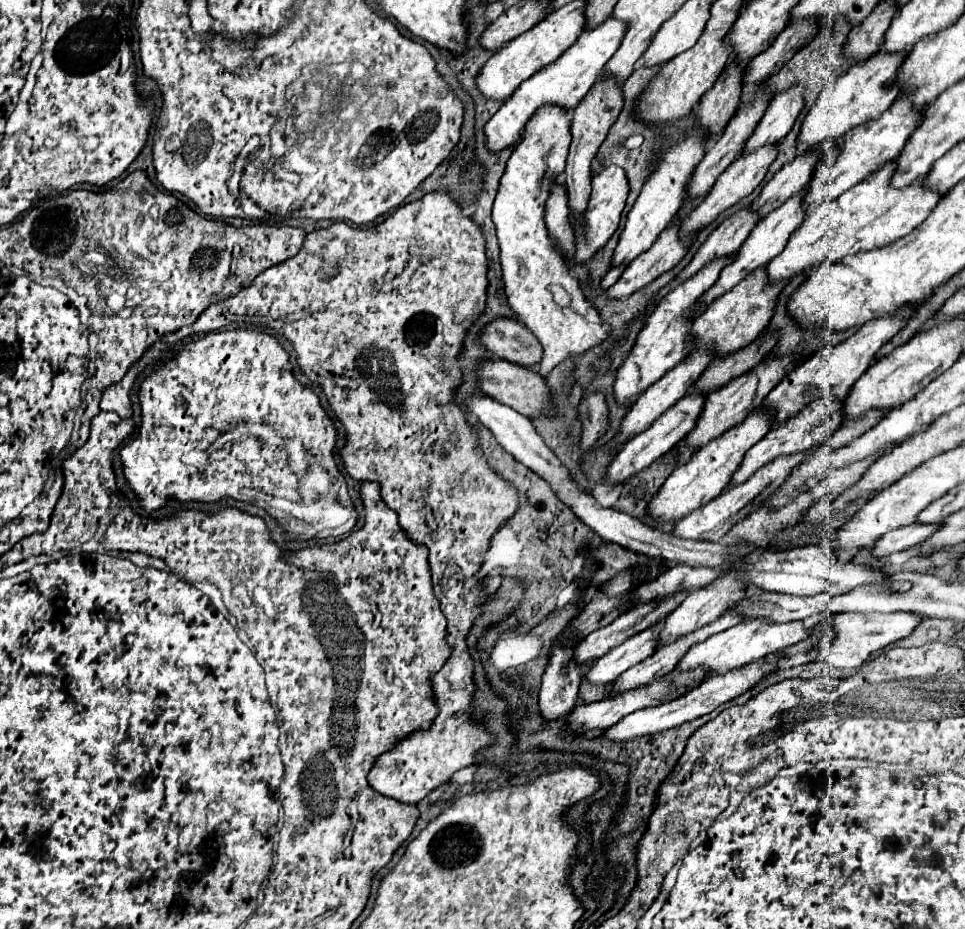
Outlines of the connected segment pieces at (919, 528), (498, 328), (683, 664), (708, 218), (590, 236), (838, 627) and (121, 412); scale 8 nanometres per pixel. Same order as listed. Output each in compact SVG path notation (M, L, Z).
M912 522L908 526L902 526L900 530L892 530L876 542L876 548L874 548L872 554L878 556L878 558L884 558L884 556L890 556L894 552L902 552L902 550L908 550L912 546L918 546L928 536L932 536L940 526L942 526L940 522L934 522L934 524Z
M500 318L488 324L482 334L482 344L488 346L494 356L520 366L538 366L542 360L538 338L518 320Z
M756 618L756 620L746 620L740 626L728 628L720 634L714 634L712 638L708 638L706 642L700 642L696 646L692 646L692 650L688 650L688 654L680 660L680 666L676 670L684 672L684 670L692 670L696 666L708 666L712 672L728 672L732 668L740 668L748 662L754 662L766 654L774 654L780 652L792 644L802 642L804 638L808 638L812 634L810 628L804 626L802 620L796 622L784 622L784 624L776 624L776 622L768 622L766 618Z
M766 144L766 146L760 146L760 150L746 152L746 154L742 154L740 158L736 158L736 160L720 174L720 178L716 180L716 184L714 184L712 190L708 192L706 200L704 200L692 214L688 214L690 218L684 218L684 224L682 224L682 228L680 228L680 236L686 236L686 234L690 234L690 232L702 230L706 224L710 224L712 220L716 220L718 214L722 214L726 208L734 206L738 200L746 198L746 196L764 180L768 168L770 168L770 164L776 160L776 156L778 156L778 146L776 146L776 144Z
M604 166L594 178L592 178L592 196L588 210L584 214L586 224L584 226L574 226L576 234L576 262L586 262L592 258L616 232L620 224L620 216L628 198L628 178L626 172L620 166Z
M844 612L836 614L830 618L832 632L826 632L820 640L820 650L816 660L826 660L832 666L838 668L856 668L864 664L872 652L882 650L896 640L908 638L914 628L922 622L920 616L910 614L910 612L890 612L890 614L880 614L880 612Z
M128 372L118 384L108 386L102 392L100 400L100 410L112 410L120 418L130 418L132 416L132 406L130 406L130 388L134 384L134 372Z

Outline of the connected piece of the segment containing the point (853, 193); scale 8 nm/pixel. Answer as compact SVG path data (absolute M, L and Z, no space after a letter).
M896 158L888 160L880 168L880 172L874 172L872 176L864 178L864 182L852 186L852 190L840 194L840 198L832 198L820 204L816 210L812 210L806 216L804 224L790 236L782 254L778 254L766 266L770 280L778 282L784 278L794 278L796 274L804 272L808 266L814 266L816 262L842 260L848 254L858 254L862 250L886 246L912 232L918 224L922 224L938 204L940 194L936 190L926 188L922 178L918 182L912 182L910 186L892 188L890 180L894 172Z

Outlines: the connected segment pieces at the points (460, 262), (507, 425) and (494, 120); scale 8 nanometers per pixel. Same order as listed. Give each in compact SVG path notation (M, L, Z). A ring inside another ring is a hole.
M434 190L424 194L420 200L414 200L410 204L398 206L394 214L390 214L388 218L384 218L384 222L380 222L378 226L366 226L366 228L358 228L358 226L348 226L346 222L336 222L328 228L320 228L314 230L310 234L306 234L306 240L300 248L300 252L292 258L288 258L286 262L272 266L264 272L260 272L250 286L242 288L238 294L210 304L192 326L184 326L168 336L164 336L164 344L174 346L178 340L190 336L190 334L204 334L204 332L212 332L212 330L220 330L224 326L230 326L232 322L236 326L262 326L268 330L276 330L282 332L292 346L298 352L298 364L302 368L302 372L316 382L316 374L330 374L326 380L322 380L322 390L330 402L330 408L334 410L334 414L338 416L338 420L344 424L346 428L346 446L342 448L342 460L344 466L348 470L348 474L358 480L358 482L378 482L380 484L380 496L382 500L398 514L398 524L400 528L408 534L408 538L412 538L412 542L416 544L424 544L428 548L428 564L430 564L430 574L432 574L432 584L434 584L434 594L440 600L440 608L448 620L448 642L450 646L454 646L452 658L448 658L448 662L442 666L442 670L432 676L432 684L436 690L436 702L438 702L438 716L432 724L432 730L426 730L420 734L412 734L412 738L406 738L404 742L400 742L400 748L396 746L396 750L392 750L392 754L382 754L376 760L376 766L370 770L368 774L368 782L374 790L378 790L380 794L394 798L402 804L416 804L422 798L426 798L430 792L434 792L438 786L442 786L444 782L448 782L452 778L454 772L470 766L476 762L476 756L494 744L494 734L490 734L484 726L484 720L472 720L470 716L470 708L472 708L472 700L474 700L474 692L476 692L476 684L474 684L474 660L468 652L468 644L466 644L466 636L474 624L474 620L482 614L482 606L494 598L494 594L488 594L482 586L482 578L478 578L478 572L482 568L482 560L484 554L490 548L490 540L492 536L500 530L500 526L506 524L506 520L518 510L518 490L512 482L502 480L486 462L484 452L478 444L478 432L474 430L474 426L468 422L466 414L462 412L462 408L454 402L454 392L456 388L462 384L462 368L458 366L458 356L462 354L462 346L464 346L464 338L468 334L468 330L472 328L472 324L476 322L476 318L486 310L486 288L488 288L488 258L486 258L486 242L482 236L482 228L476 226L472 222L470 216L462 214L462 208L450 198L450 194L446 190Z
M472 396L468 398L468 410L494 434L494 438L500 442L500 446L514 456L514 460L518 460L520 464L524 464L526 468L530 468L534 474L538 474L550 488L552 492L558 496L558 500L568 506L572 510L572 514L584 522L594 534L598 534L600 538L604 538L606 542L614 542L626 550L632 550L636 554L642 556L650 556L650 558L664 558L666 562L684 562L690 566L706 566L712 562L724 562L724 550L728 550L728 546L724 544L712 544L712 542L702 542L702 540L686 540L674 534L666 534L658 528L652 528L644 522L640 522L638 518L632 518L624 512L618 512L614 508L602 508L592 494L588 494L586 490L582 490L574 476L570 474L570 470L554 456L554 452L544 444L542 436L536 432L536 428L532 426L532 420L528 416L518 414L516 410L492 400L490 396Z
M614 16L606 18L602 24L598 24L592 30L586 30L574 46L570 46L552 66L546 66L542 72L536 72L532 78L524 80L520 88L504 102L504 106L490 118L486 124L486 144L492 152L498 152L502 148L508 148L516 142L520 142L524 124L528 118L544 104L556 104L562 108L576 108L578 102L586 96L586 92L592 88L592 84L600 78L604 72L606 62L614 56L618 46L622 44L622 38L626 34L628 26L622 20L616 20Z

